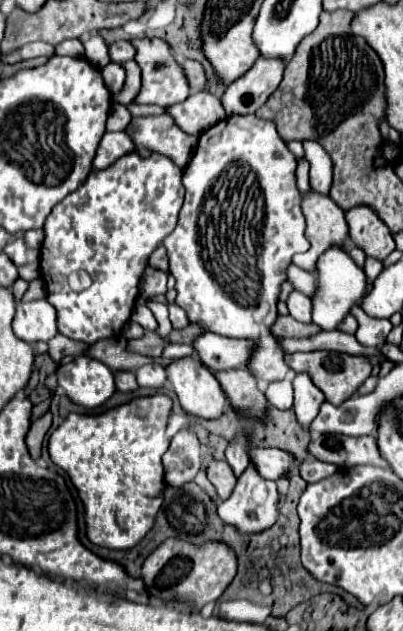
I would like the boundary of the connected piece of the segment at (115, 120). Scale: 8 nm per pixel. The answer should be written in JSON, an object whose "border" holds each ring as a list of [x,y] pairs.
{"border":[[[114,106],[108,114],[106,120],[106,130],[126,130],[128,122],[130,122],[130,112],[126,106]]]}

